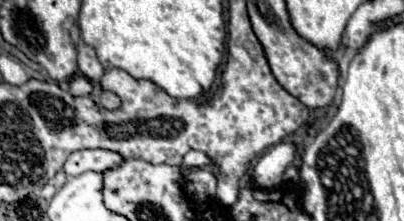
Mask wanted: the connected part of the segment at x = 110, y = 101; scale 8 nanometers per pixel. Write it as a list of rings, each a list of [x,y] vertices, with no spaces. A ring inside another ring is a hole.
[[[107,90],[101,92],[101,106],[103,106],[103,108],[107,108],[107,110],[115,110],[115,108],[119,108],[119,104],[121,104],[121,100],[119,100],[117,94],[107,92]]]

